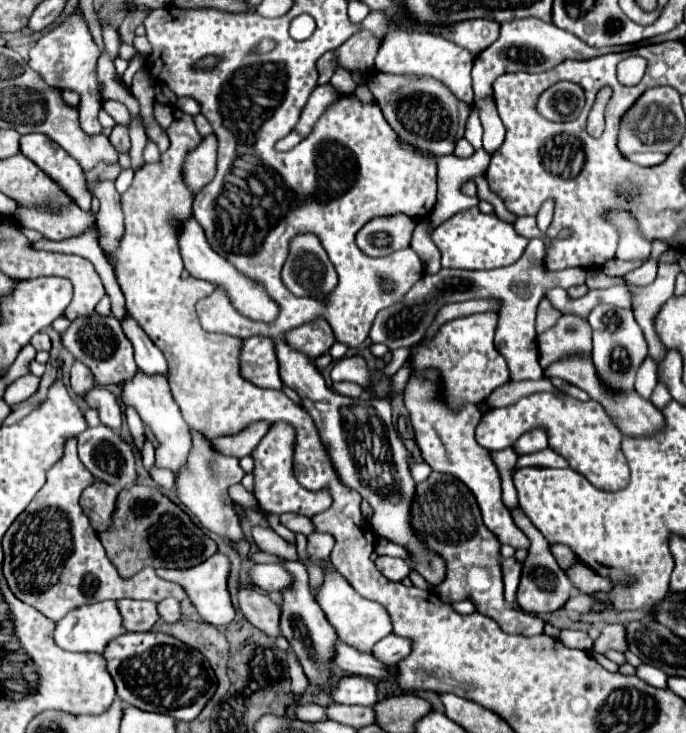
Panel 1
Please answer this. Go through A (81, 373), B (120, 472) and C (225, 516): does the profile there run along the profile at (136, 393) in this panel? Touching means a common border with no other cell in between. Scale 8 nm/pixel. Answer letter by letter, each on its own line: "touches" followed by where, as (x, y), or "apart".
A: apart
B: apart
C: touches (189, 452)

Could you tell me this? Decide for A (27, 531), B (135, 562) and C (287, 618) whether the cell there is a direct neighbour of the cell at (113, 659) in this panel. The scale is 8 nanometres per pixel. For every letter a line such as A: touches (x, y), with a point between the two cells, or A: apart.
A: touches (138, 631)
B: apart
C: apart

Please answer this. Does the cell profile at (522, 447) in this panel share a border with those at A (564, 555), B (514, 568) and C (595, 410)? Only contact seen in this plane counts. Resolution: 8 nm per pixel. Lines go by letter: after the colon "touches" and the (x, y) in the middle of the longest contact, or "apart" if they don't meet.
A: apart
B: apart
C: touches (531, 430)

